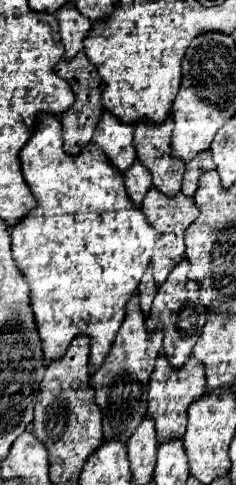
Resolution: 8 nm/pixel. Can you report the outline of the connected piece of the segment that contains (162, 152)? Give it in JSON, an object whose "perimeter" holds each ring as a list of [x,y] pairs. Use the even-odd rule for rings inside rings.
{"perimeter":[[[168,116],[160,124],[148,122],[148,120],[140,120],[140,122],[134,124],[134,148],[138,152],[138,158],[150,170],[152,184],[162,194],[166,194],[166,196],[174,196],[176,192],[180,192],[182,174],[186,170],[186,162],[172,156],[172,140],[170,140],[170,134],[172,134],[172,116]]]}

